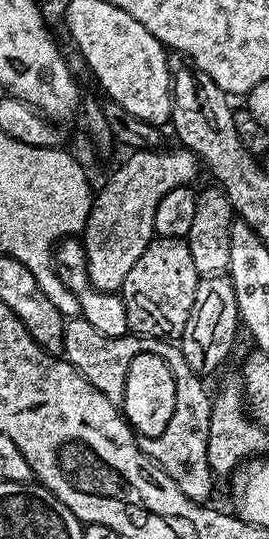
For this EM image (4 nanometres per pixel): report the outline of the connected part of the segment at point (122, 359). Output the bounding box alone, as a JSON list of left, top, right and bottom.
[62,317,216,504]

